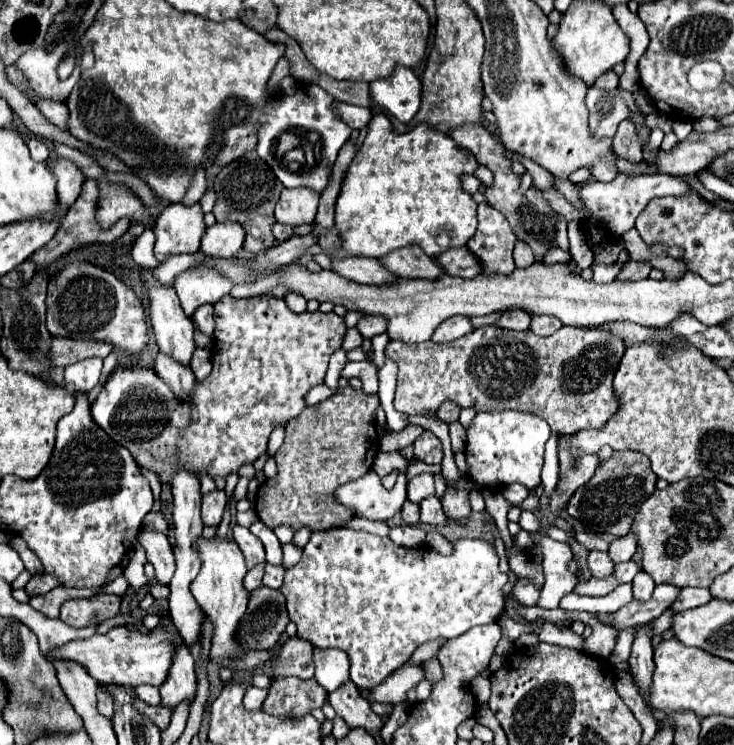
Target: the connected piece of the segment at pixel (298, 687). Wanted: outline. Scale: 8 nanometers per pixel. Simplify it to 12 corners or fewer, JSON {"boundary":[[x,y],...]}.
{"boundary":[[314,679],[272,683],[264,709],[302,717],[326,703]]}

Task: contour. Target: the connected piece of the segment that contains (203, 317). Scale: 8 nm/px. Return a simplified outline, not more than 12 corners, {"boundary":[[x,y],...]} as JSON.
{"boundary":[[202,305],[192,315],[198,331],[212,337],[214,305]]}

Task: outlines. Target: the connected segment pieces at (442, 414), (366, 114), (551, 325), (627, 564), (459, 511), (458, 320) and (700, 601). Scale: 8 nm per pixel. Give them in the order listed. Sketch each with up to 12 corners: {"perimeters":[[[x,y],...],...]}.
{"perimeters":[[[444,402],[437,411],[439,419],[449,424],[459,419],[461,408]],[[338,103],[336,113],[354,129],[372,119],[368,107]],[[532,315],[530,331],[548,337],[562,327],[552,315]],[[634,559],[618,563],[614,575],[620,583],[630,583],[638,571]],[[448,487],[440,497],[448,519],[470,515],[468,489]],[[454,315],[442,321],[432,341],[448,343],[470,333],[468,317]],[[684,587],[684,611],[706,605],[706,587]]]}

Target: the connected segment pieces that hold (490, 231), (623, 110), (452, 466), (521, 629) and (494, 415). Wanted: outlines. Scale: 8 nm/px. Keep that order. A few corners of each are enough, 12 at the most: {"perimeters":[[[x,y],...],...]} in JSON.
{"perimeters":[[[478,205],[466,243],[484,273],[512,273],[516,237],[502,213]],[[588,89],[592,137],[614,137],[630,113],[616,91]],[[444,447],[442,477],[446,481],[462,479],[454,463],[454,453]],[[510,617],[498,619],[502,633],[516,641],[522,633],[534,627],[510,621]],[[482,411],[466,427],[478,487],[540,485],[548,423]]]}

